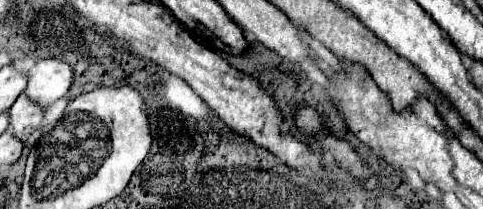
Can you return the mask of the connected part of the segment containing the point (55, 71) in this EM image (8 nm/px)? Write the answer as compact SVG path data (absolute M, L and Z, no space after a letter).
M59 59L37 61L29 71L29 85L25 95L39 105L47 107L65 97L73 85L73 69Z

